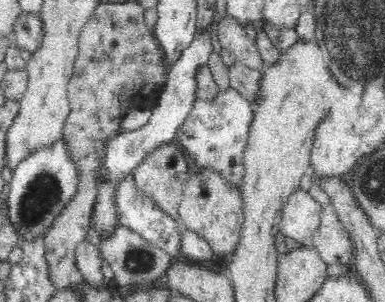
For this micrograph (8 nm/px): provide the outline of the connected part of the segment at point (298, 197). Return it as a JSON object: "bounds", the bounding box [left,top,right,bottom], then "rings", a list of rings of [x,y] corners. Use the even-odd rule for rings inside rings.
{"bounds":[278,187,323,243],"rings":[[[295,187],[280,210],[278,228],[287,237],[300,243],[311,243],[311,236],[320,225],[323,205],[311,193]]]}

